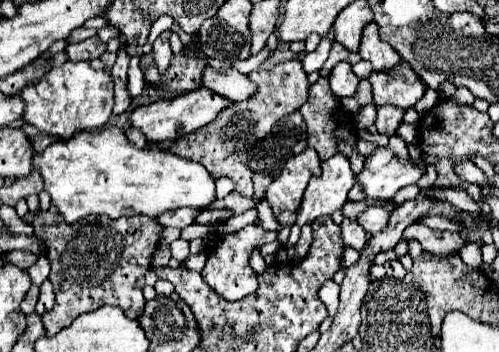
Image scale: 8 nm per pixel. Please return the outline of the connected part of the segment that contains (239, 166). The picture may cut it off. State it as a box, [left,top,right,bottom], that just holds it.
[172,59,310,197]

